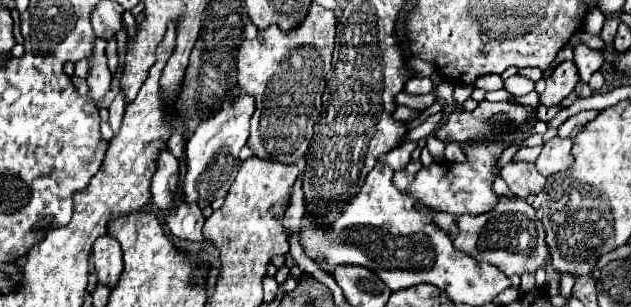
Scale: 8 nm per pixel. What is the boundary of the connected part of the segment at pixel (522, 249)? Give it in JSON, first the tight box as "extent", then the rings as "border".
{"extent":[436,197,548,277],"border":[[[500,197],[500,205],[496,205],[492,213],[484,213],[480,217],[460,217],[460,221],[452,221],[452,215],[448,213],[438,213],[436,223],[452,235],[456,249],[466,251],[476,257],[476,261],[496,265],[508,277],[514,273],[522,275],[526,271],[536,273],[538,267],[546,265],[548,247],[544,243],[544,227],[536,215],[536,209],[528,205],[526,199]]]}

